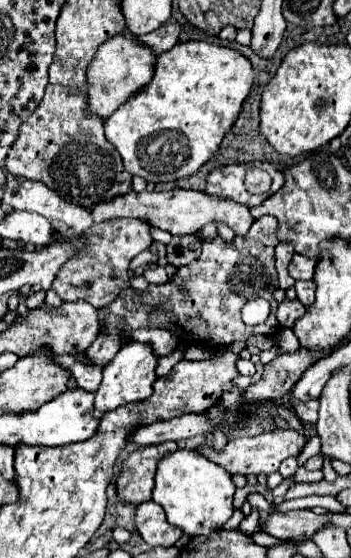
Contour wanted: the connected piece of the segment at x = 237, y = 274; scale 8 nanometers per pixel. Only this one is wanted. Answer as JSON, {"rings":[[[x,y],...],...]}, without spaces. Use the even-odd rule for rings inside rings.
{"rings":[[[262,216],[258,218],[246,236],[234,236],[234,240],[226,242],[220,236],[202,242],[202,254],[196,262],[178,268],[178,272],[164,284],[150,284],[144,292],[140,290],[122,290],[112,302],[112,306],[98,310],[100,330],[104,330],[108,316],[118,316],[124,326],[120,334],[120,344],[132,340],[126,330],[138,328],[166,328],[174,334],[180,344],[196,344],[204,342],[208,346],[226,348],[232,342],[246,342],[254,334],[272,336],[278,330],[274,308],[278,302],[274,300],[274,290],[278,288],[278,276],[274,268],[274,248],[278,244],[276,238],[276,218]],[[266,298],[270,302],[270,316],[264,324],[248,326],[240,320],[240,310],[248,300]]]}

